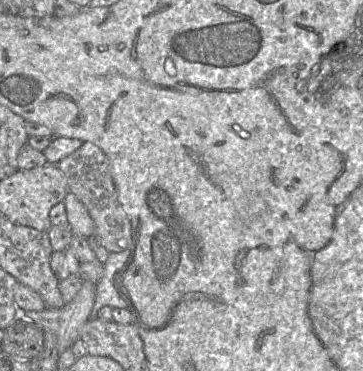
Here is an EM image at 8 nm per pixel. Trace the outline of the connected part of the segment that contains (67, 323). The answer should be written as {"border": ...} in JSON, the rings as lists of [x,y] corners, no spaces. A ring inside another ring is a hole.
{"border":[[[84,280],[81,289],[74,299],[66,303],[61,308],[47,307],[42,311],[25,311],[17,307],[17,318],[23,317],[27,320],[33,320],[40,326],[43,331],[52,332],[57,338],[57,346],[60,354],[67,348],[70,348],[73,343],[79,338],[80,330],[83,324],[88,321],[96,297],[96,284]]]}

